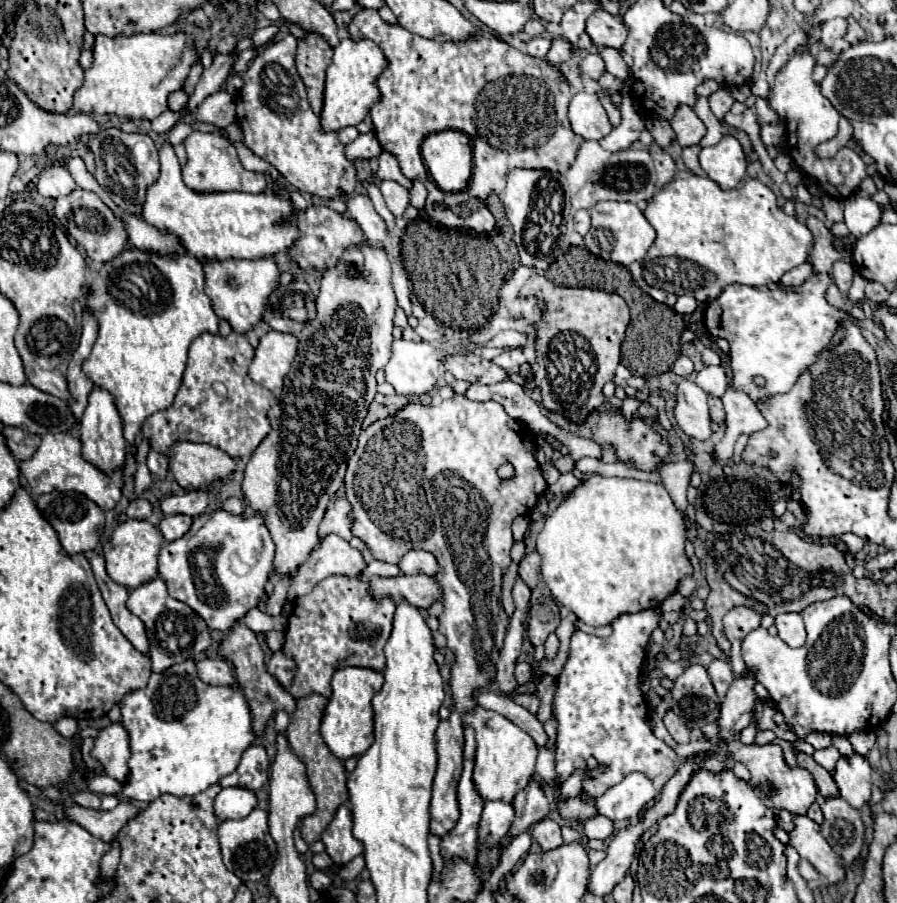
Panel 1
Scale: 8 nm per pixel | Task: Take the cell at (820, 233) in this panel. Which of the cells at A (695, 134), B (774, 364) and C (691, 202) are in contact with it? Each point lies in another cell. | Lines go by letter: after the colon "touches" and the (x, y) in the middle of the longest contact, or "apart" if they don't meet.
A: apart
B: touches (822, 272)
C: touches (812, 237)

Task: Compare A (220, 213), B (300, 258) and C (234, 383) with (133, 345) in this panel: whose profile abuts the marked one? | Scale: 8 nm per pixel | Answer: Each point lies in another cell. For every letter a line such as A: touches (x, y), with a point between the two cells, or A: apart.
A: touches (194, 258)
B: apart
C: touches (181, 377)

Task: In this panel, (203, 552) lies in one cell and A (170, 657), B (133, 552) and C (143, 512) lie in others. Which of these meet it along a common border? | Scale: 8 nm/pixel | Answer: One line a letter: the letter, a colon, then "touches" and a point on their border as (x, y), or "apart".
A: touches (183, 602)
B: touches (158, 558)
C: apart

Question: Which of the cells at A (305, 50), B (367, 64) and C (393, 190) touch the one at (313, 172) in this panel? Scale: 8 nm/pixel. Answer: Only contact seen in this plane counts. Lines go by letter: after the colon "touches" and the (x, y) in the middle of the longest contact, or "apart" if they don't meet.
A: touches (302, 81)
B: touches (320, 127)
C: apart

